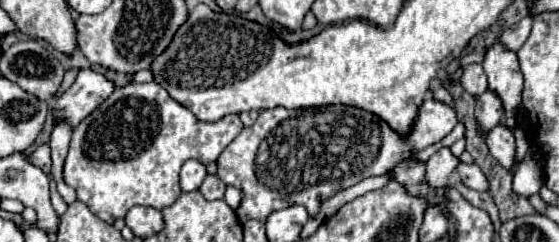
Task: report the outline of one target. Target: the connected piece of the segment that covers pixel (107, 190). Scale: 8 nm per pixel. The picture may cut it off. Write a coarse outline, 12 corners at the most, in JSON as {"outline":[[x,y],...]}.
{"outline":[[127,84],[73,130],[63,180],[107,224],[163,210],[237,114]]}

